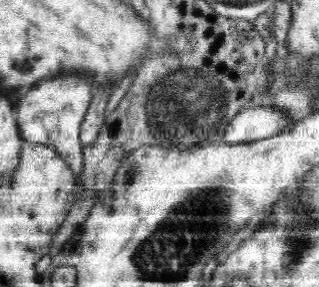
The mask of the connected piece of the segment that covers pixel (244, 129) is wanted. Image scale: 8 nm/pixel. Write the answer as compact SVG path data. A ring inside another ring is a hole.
M247 107L240 109L221 134L220 142L228 146L256 142L278 134L283 118L267 107Z

